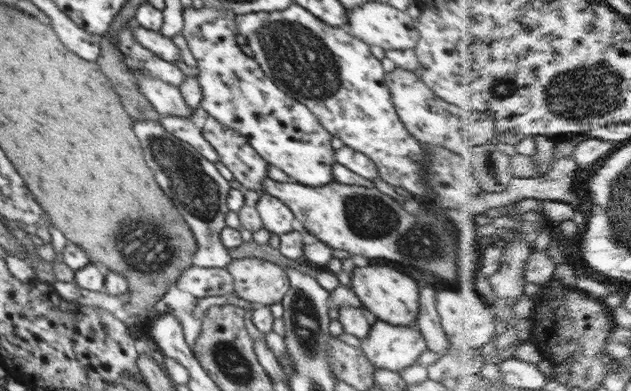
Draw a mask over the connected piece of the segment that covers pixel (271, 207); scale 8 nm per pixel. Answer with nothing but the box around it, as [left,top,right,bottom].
[257,192,297,235]

